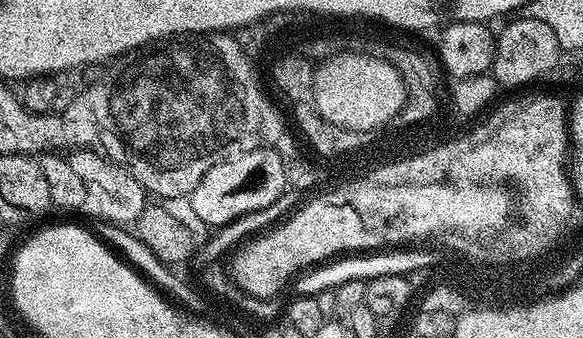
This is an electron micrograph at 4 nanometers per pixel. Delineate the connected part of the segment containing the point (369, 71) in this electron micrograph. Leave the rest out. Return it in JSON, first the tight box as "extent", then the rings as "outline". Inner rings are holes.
{"extent":[321,57,405,130],"outline":[[[347,57],[345,65],[335,65],[335,69],[321,77],[323,95],[321,110],[330,120],[344,123],[353,129],[384,130],[388,121],[392,122],[405,105],[404,80],[397,70],[386,65],[363,63],[361,57]]]}

